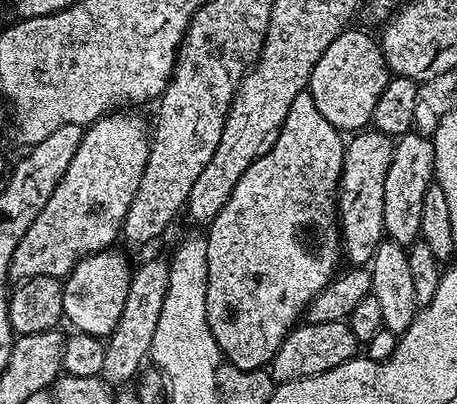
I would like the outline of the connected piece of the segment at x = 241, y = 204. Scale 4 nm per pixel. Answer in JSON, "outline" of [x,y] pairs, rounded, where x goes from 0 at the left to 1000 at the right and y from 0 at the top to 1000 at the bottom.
{"outline":[[[667,220],[643,240],[643,260],[635,260],[635,280],[626,280],[626,300],[608,329],[608,349],[538,428],[530,428],[530,448],[512,458],[512,478],[503,478],[503,498],[486,507],[477,537],[468,537],[451,572],[455,604],[451,606],[451,666],[455,668],[455,703],[451,705],[451,785],[460,814],[468,824],[468,844],[477,844],[481,876],[497,896],[512,901],[532,918],[567,918],[593,901],[600,874],[617,854],[617,844],[641,809],[659,797],[661,782],[672,772],[678,745],[716,700],[737,678],[748,651],[748,594],[744,587],[744,537],[740,530],[740,465],[744,460],[744,431],[753,406],[753,369],[757,354],[746,327],[735,322],[705,280],[696,280],[696,260],[687,260],[687,240],[681,225]]]}

